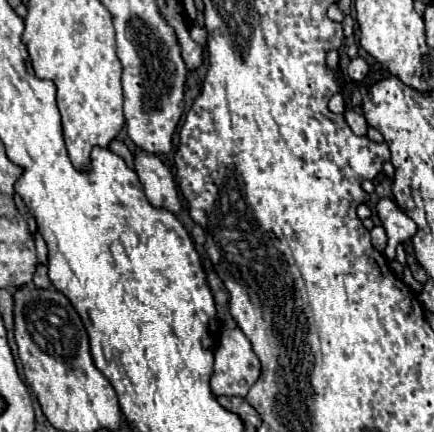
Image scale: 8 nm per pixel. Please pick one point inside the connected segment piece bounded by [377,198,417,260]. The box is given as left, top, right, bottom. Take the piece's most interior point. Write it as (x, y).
(399, 227)

